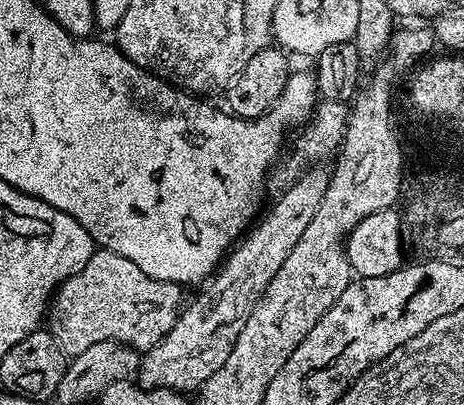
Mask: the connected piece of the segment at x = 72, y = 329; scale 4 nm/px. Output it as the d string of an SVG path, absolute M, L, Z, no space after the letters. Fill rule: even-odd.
M93 251L90 262L60 285L46 312L46 331L58 342L65 357L82 354L95 343L112 340L135 350L150 350L168 333L182 311L181 285L142 274L122 254Z

